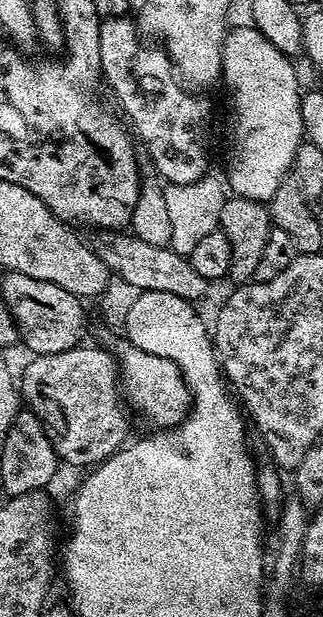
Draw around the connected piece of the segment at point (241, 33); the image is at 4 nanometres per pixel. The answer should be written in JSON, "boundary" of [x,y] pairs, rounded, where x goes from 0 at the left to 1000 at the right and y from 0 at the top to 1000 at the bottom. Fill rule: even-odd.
{"boundary":[[[783,41],[700,49],[684,73],[684,122],[721,165],[721,214],[709,219],[693,295],[724,318],[830,326],[898,282],[920,238],[938,230],[944,216],[932,188],[938,141],[920,136],[920,115],[904,100],[898,91],[870,84]]]}

